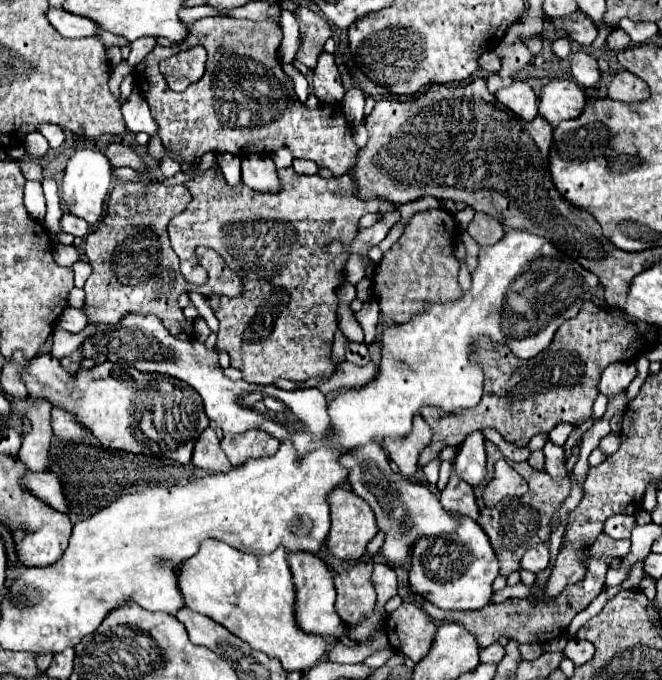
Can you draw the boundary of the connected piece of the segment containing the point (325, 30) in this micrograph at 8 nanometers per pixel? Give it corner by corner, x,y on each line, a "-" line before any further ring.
298,6
294,16
300,24
300,34
302,34
302,44
296,58
304,62
310,70
314,70
316,60
324,50
324,42
332,36
330,24
322,16
312,12
308,6

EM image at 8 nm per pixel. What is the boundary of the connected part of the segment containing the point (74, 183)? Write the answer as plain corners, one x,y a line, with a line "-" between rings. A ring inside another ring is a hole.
78,150
66,166
64,178
62,178
62,204
66,210
78,218
84,218
90,226
98,224
102,220
102,206
104,196
108,194
112,178
112,168
108,158
98,150

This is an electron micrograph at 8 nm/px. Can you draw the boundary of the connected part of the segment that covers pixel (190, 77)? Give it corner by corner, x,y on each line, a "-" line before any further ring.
202,46
188,48
160,62
160,72
164,74
172,90
184,90
192,82
200,80
206,68
206,50

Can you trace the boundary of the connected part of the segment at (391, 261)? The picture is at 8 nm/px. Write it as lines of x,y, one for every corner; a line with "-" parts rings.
442,208
414,214
400,240
384,254
374,270
374,296
378,298
382,318
388,322
408,322
424,312
426,304
452,302
462,298
458,286
458,260
452,256
456,242
456,224
452,214

